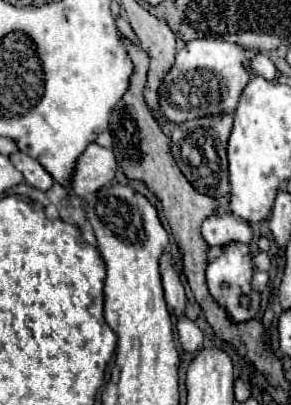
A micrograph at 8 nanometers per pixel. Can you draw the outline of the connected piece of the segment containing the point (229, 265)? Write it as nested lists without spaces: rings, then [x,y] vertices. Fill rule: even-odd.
[[[229,243],[227,247],[223,247],[223,255],[219,259],[211,261],[209,267],[207,267],[207,285],[209,285],[209,291],[211,291],[211,295],[221,305],[225,305],[225,309],[231,313],[231,319],[235,319],[235,323],[241,323],[241,321],[249,321],[249,319],[259,317],[259,293],[253,291],[251,277],[253,277],[251,251],[243,243]],[[241,295],[247,295],[251,299],[249,307],[243,307],[239,303]]]

